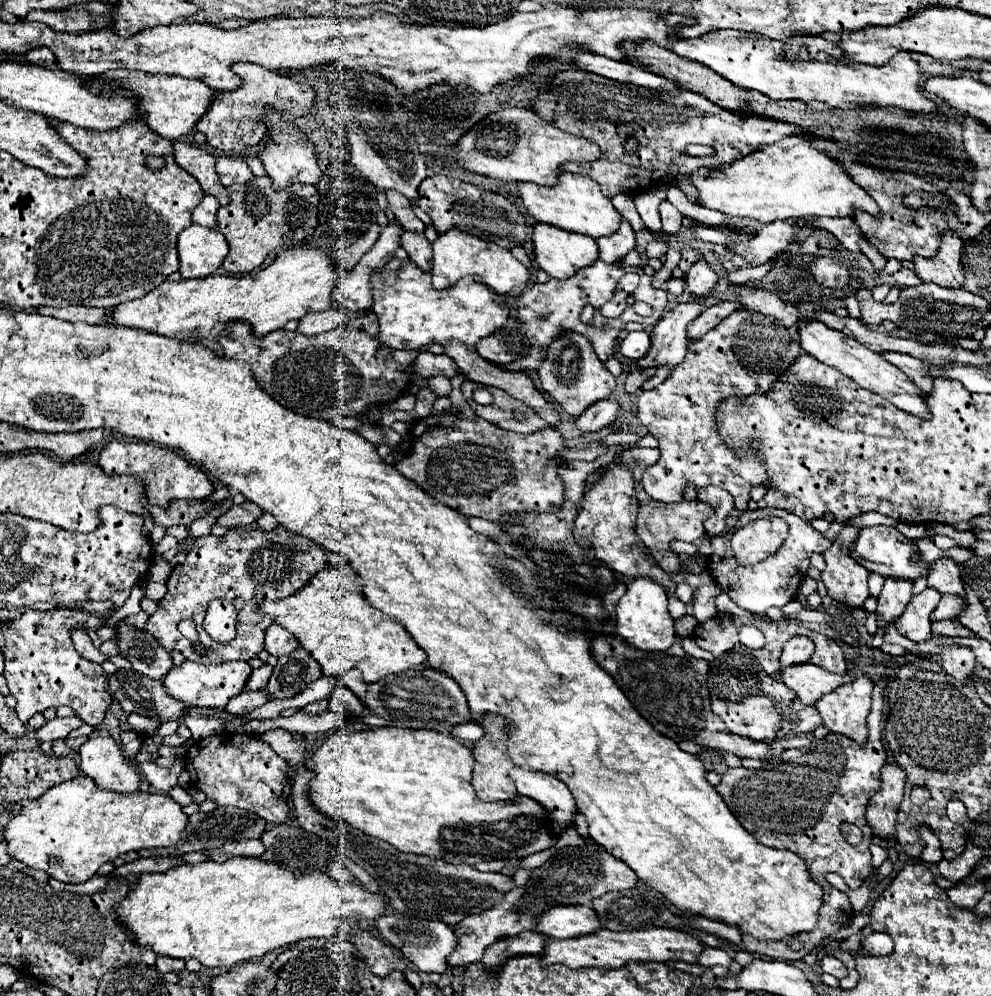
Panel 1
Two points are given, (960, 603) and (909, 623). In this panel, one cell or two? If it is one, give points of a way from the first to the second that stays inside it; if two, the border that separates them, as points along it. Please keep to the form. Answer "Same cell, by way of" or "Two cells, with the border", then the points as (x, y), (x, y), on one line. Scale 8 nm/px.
Two cells, with the border (931, 622), (930, 614), (936, 609), (936, 606), (938, 606), (938, 604), (940, 603), (942, 595)

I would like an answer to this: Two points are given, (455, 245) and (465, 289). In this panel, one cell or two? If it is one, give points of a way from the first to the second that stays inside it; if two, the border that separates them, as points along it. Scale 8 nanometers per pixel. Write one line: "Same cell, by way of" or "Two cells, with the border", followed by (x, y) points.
Two cells, with the border (437, 288), (446, 289), (452, 287), (458, 283), (458, 280), (463, 279), (465, 275), (472, 275), (473, 279), (479, 280), (493, 291)

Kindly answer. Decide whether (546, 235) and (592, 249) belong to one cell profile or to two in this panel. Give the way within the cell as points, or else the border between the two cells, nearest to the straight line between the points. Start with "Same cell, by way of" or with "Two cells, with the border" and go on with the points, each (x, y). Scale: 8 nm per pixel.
Same cell, by way of (578, 245)

